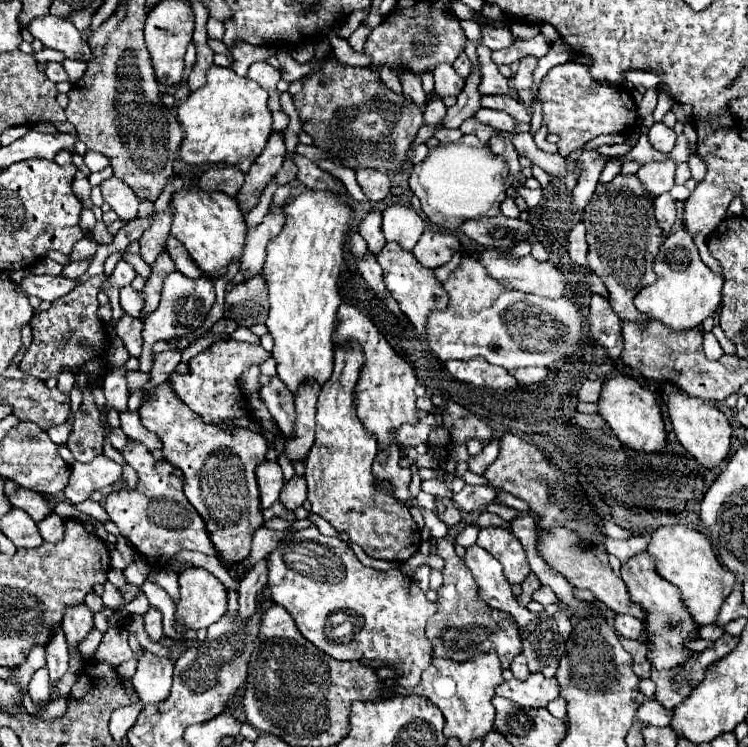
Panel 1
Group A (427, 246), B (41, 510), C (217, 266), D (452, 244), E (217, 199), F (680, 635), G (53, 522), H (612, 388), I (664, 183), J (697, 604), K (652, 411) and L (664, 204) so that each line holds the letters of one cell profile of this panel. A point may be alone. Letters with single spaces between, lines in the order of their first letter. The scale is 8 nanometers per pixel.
A D
B
C E
F
G
H K
I
J
L

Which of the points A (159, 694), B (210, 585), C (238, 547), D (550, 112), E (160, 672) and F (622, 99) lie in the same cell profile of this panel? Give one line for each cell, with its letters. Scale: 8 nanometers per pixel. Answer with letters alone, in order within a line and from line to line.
A E
B
C
D F

